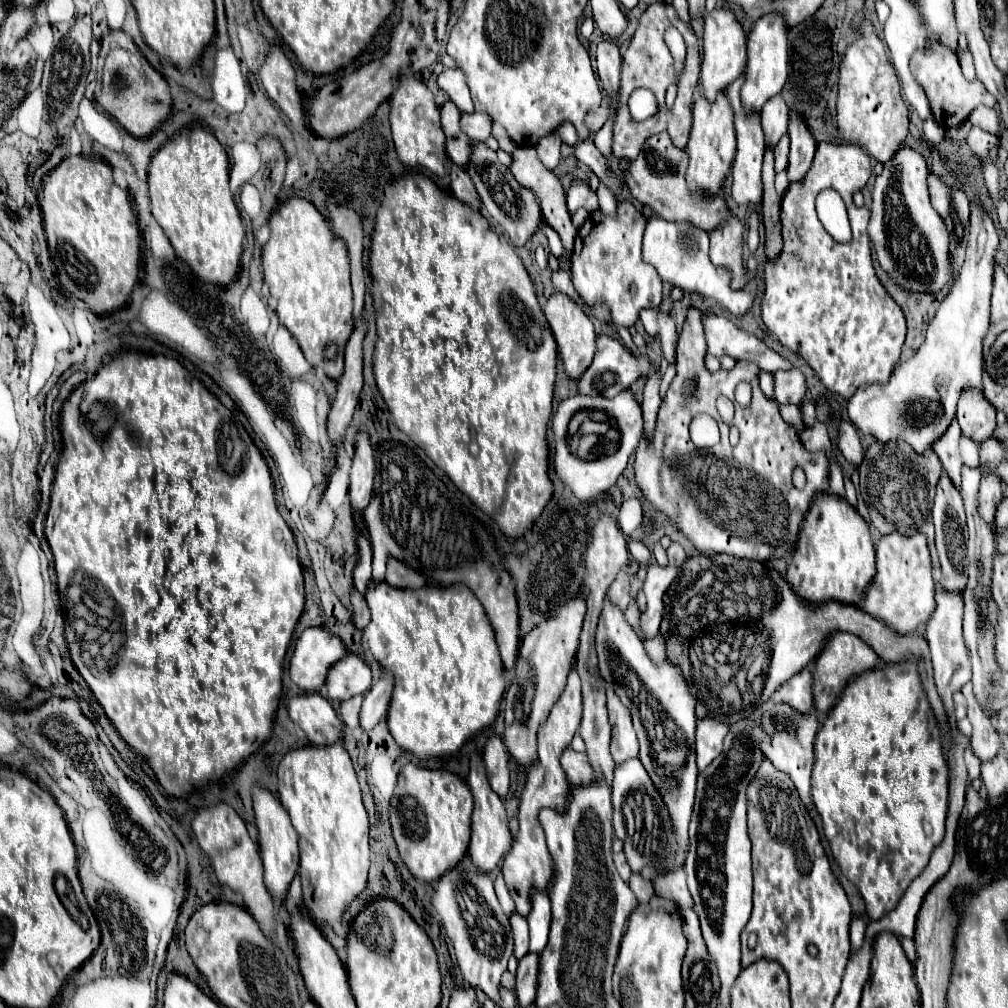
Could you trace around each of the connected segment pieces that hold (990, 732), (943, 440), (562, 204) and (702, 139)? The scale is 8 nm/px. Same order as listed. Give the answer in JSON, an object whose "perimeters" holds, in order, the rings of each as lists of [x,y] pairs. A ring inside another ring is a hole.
{"perimeters":[[[[970,683],[962,689],[962,693],[966,697],[966,703],[968,703],[968,719],[972,723],[972,737],[970,737],[972,749],[974,749],[974,753],[982,761],[990,761],[990,759],[996,757],[996,753],[1000,749],[998,735],[996,735],[990,719],[982,711],[982,707],[978,705],[978,701],[976,701],[976,697],[972,693],[972,685]]],[[[954,419],[950,423],[950,427],[946,429],[946,433],[938,441],[934,441],[934,447],[932,447],[932,451],[942,461],[944,471],[950,475],[950,479],[954,481],[956,487],[960,487],[960,467],[962,467],[962,459],[960,459],[960,451],[958,451],[960,435],[962,435],[960,425]]],[[[516,147],[514,155],[512,155],[512,173],[522,183],[522,187],[528,187],[530,191],[534,191],[534,195],[536,195],[536,199],[540,203],[544,221],[562,237],[566,253],[572,253],[572,249],[574,249],[574,237],[576,237],[578,231],[574,229],[572,221],[570,221],[570,213],[566,209],[566,193],[564,193],[560,181],[556,179],[556,175],[552,171],[548,171],[540,163],[540,159],[536,157],[536,151],[530,149],[530,147]]],[[[718,93],[714,101],[706,101],[706,97],[698,97],[694,103],[694,123],[690,141],[686,145],[686,153],[690,157],[688,165],[688,185],[690,189],[706,191],[706,193],[718,193],[718,189],[724,183],[724,177],[728,175],[734,155],[736,155],[736,129],[734,129],[734,111],[726,97],[726,93]]]]}

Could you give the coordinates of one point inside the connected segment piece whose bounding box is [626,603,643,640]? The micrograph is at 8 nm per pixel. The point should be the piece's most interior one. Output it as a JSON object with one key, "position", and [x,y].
{"position":[632,614]}

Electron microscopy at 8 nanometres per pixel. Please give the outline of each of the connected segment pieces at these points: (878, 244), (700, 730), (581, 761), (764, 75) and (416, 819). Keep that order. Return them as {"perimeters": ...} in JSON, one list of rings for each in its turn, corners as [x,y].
{"perimeters":[[[[900,145],[890,161],[884,163],[882,175],[876,177],[872,191],[872,217],[868,235],[874,243],[876,257],[888,275],[908,291],[938,293],[952,281],[948,231],[942,217],[934,211],[928,193],[930,169],[926,159],[912,147]]],[[[710,717],[700,719],[696,725],[696,761],[698,771],[704,771],[718,753],[722,753],[722,741],[726,737],[728,725],[718,723]]],[[[566,749],[560,757],[562,769],[568,777],[568,783],[574,787],[578,783],[590,783],[594,779],[594,769],[588,763],[586,753],[576,753],[574,749]]],[[[782,13],[762,15],[750,35],[748,35],[748,65],[746,65],[746,83],[742,87],[742,103],[746,111],[760,111],[764,103],[778,95],[788,79],[790,55],[788,55],[788,27],[784,25]]],[[[414,763],[402,767],[390,801],[392,833],[402,861],[420,881],[436,881],[468,851],[472,793],[464,779],[444,769],[422,769]]]]}

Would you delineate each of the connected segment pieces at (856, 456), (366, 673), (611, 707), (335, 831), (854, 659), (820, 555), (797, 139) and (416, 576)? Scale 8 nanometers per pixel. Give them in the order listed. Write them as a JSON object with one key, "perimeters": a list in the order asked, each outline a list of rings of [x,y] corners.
{"perimeters":[[[[840,423],[836,439],[838,439],[838,447],[840,447],[842,455],[846,457],[846,461],[860,465],[862,457],[864,457],[864,449],[860,445],[860,437],[858,437],[858,431],[854,429],[854,425],[852,423]]],[[[348,653],[342,661],[330,667],[326,679],[326,695],[334,701],[346,701],[354,695],[364,695],[370,689],[372,673],[368,663],[356,655]]],[[[608,689],[608,715],[612,725],[610,753],[614,757],[614,763],[622,765],[624,761],[638,757],[638,737],[632,727],[630,711],[622,705],[612,689]]],[[[342,739],[334,745],[302,747],[288,751],[278,767],[278,793],[286,807],[292,825],[300,837],[300,877],[302,877],[302,909],[318,925],[330,923],[336,931],[340,929],[340,917],[346,905],[364,891],[370,867],[370,845],[368,845],[368,813],[362,803],[360,785],[352,759],[344,749]]],[[[832,633],[826,639],[826,645],[822,647],[820,655],[814,659],[814,707],[818,711],[818,715],[824,715],[832,709],[832,705],[836,703],[838,695],[842,693],[842,689],[846,687],[846,683],[854,677],[860,675],[866,669],[874,669],[878,661],[878,655],[856,635],[852,633]]],[[[818,493],[800,529],[798,545],[790,557],[786,579],[808,603],[842,601],[858,605],[866,585],[876,575],[874,543],[868,523],[842,497]]],[[[790,113],[790,163],[788,163],[788,179],[790,183],[802,181],[808,173],[814,153],[816,153],[816,141],[802,117],[798,113]]],[[[388,557],[388,565],[386,565],[386,583],[392,585],[392,587],[420,589],[420,587],[424,587],[426,579],[424,579],[418,571],[406,567],[402,561],[396,561],[394,557]]]]}

